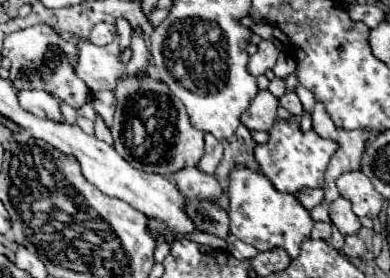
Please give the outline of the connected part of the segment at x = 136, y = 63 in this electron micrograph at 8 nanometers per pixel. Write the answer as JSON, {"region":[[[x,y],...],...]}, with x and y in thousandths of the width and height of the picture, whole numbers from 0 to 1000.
{"region":[[[341,112],[341,133],[336,133],[336,176],[341,176],[341,205],[336,219],[326,227],[326,263],[331,270],[351,270],[356,255],[377,255],[377,169],[367,155],[367,133],[362,119]]]}

